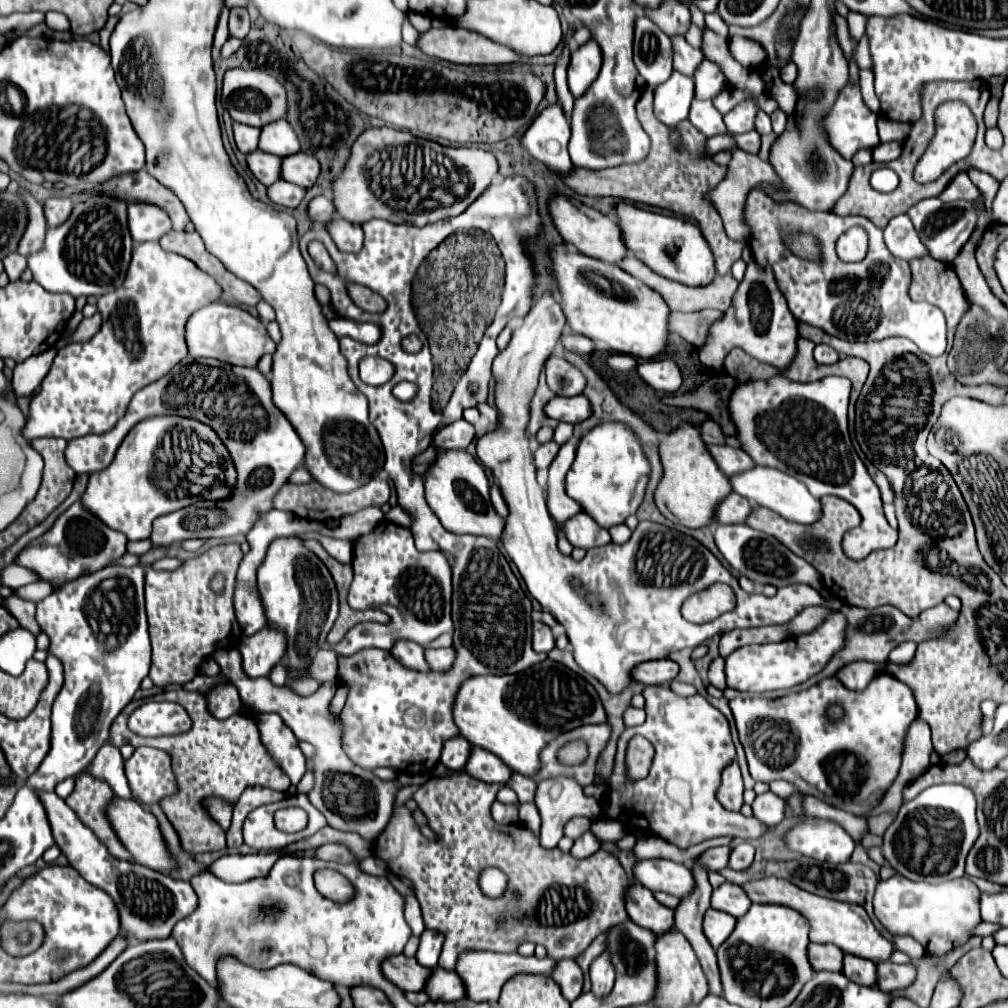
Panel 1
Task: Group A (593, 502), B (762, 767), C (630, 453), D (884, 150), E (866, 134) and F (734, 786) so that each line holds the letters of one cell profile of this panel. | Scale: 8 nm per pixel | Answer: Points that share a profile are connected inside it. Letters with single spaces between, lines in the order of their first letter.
A C
B
D
E
F

